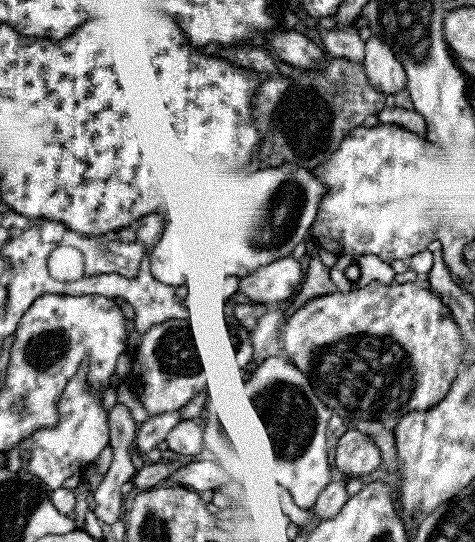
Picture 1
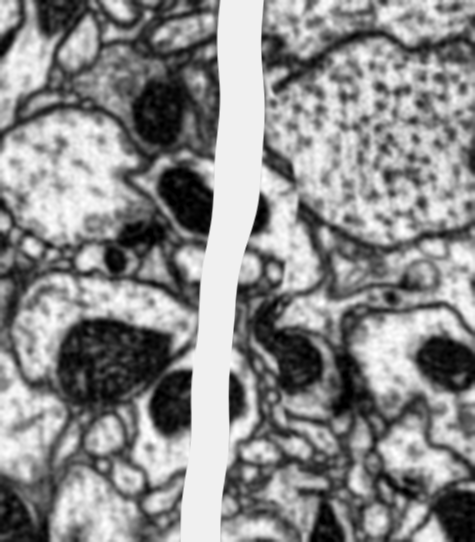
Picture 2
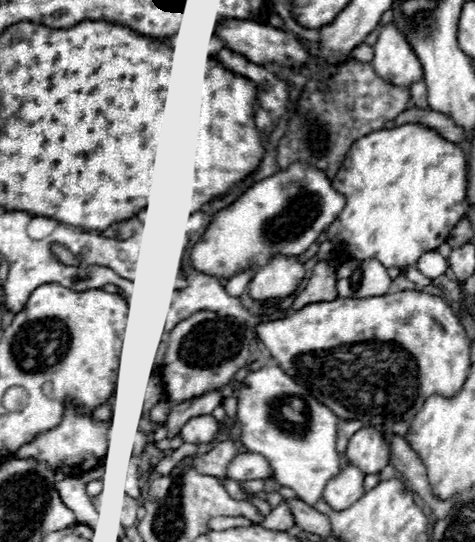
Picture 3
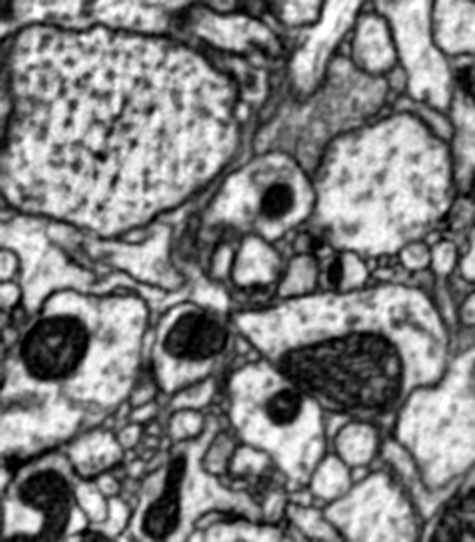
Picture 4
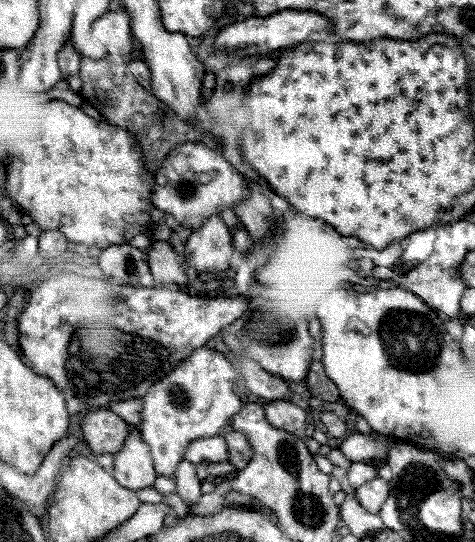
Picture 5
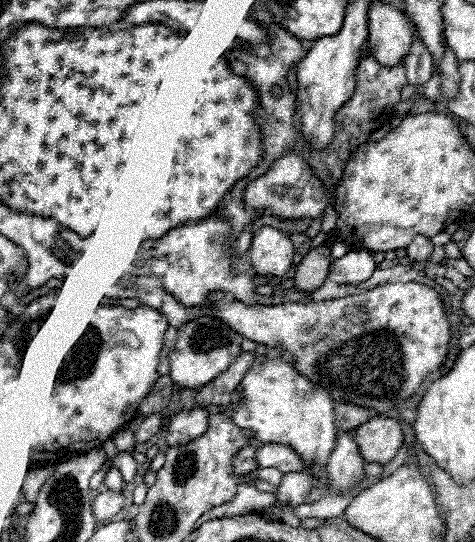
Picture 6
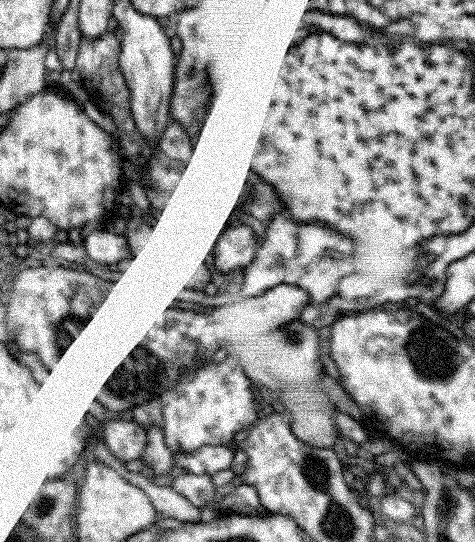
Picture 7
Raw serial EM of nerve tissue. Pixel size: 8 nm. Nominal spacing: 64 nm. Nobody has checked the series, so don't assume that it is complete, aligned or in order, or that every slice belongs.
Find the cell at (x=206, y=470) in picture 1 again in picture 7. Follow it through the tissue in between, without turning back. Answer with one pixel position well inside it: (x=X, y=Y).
(x=208, y=459)

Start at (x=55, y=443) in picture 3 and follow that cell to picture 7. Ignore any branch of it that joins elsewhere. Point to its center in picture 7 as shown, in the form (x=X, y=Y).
(x=375, y=488)

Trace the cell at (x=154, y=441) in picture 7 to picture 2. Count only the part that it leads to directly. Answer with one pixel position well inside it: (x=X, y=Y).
(x=125, y=478)

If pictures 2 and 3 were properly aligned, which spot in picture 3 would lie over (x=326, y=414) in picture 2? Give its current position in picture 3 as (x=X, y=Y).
(x=172, y=400)

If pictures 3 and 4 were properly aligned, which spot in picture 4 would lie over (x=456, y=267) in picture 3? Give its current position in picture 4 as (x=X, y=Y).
(x=438, y=263)

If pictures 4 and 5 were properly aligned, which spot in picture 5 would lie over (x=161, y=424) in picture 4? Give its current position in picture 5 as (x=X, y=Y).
(x=305, y=417)

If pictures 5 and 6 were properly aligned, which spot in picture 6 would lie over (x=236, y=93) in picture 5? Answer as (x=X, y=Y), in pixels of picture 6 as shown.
(x=264, y=94)

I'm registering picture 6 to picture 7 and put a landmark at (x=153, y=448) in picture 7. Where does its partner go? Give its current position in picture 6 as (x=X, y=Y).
(x=350, y=444)

